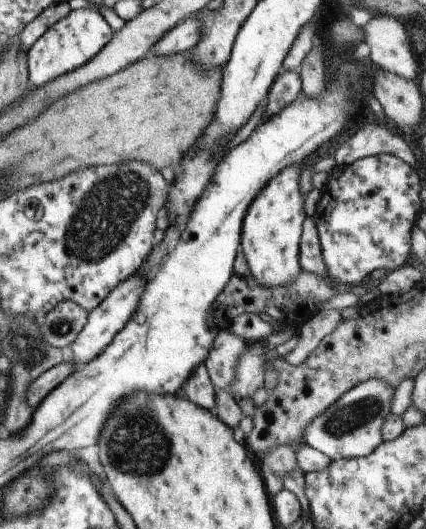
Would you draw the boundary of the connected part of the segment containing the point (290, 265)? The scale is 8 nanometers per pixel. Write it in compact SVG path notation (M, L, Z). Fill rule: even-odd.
M298 163L278 171L276 176L256 193L240 225L239 247L246 257L246 265L252 277L256 277L264 289L290 285L301 271L298 247L302 222L307 212L303 207L305 198L300 195L298 175Z

